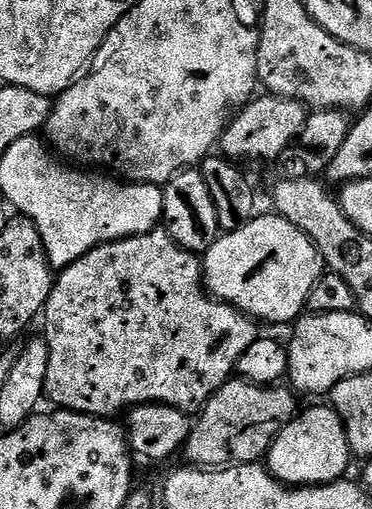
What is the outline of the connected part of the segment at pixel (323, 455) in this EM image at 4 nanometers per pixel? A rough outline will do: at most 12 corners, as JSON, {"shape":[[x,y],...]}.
{"shape":[[326,403],[278,432],[264,458],[291,487],[343,480],[352,454]]}

